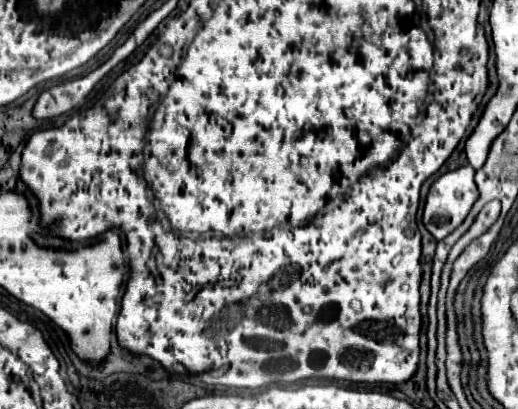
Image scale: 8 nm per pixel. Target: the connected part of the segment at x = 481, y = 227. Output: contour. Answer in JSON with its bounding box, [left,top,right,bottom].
[444,202,500,266]

